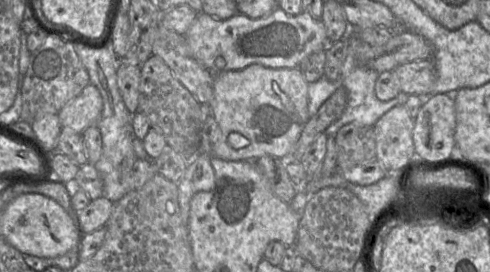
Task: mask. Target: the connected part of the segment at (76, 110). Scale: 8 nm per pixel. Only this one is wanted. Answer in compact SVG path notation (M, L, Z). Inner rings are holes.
M89 84L82 92L69 101L58 113L62 130L82 134L91 126L96 126L103 109L103 101L98 89Z

